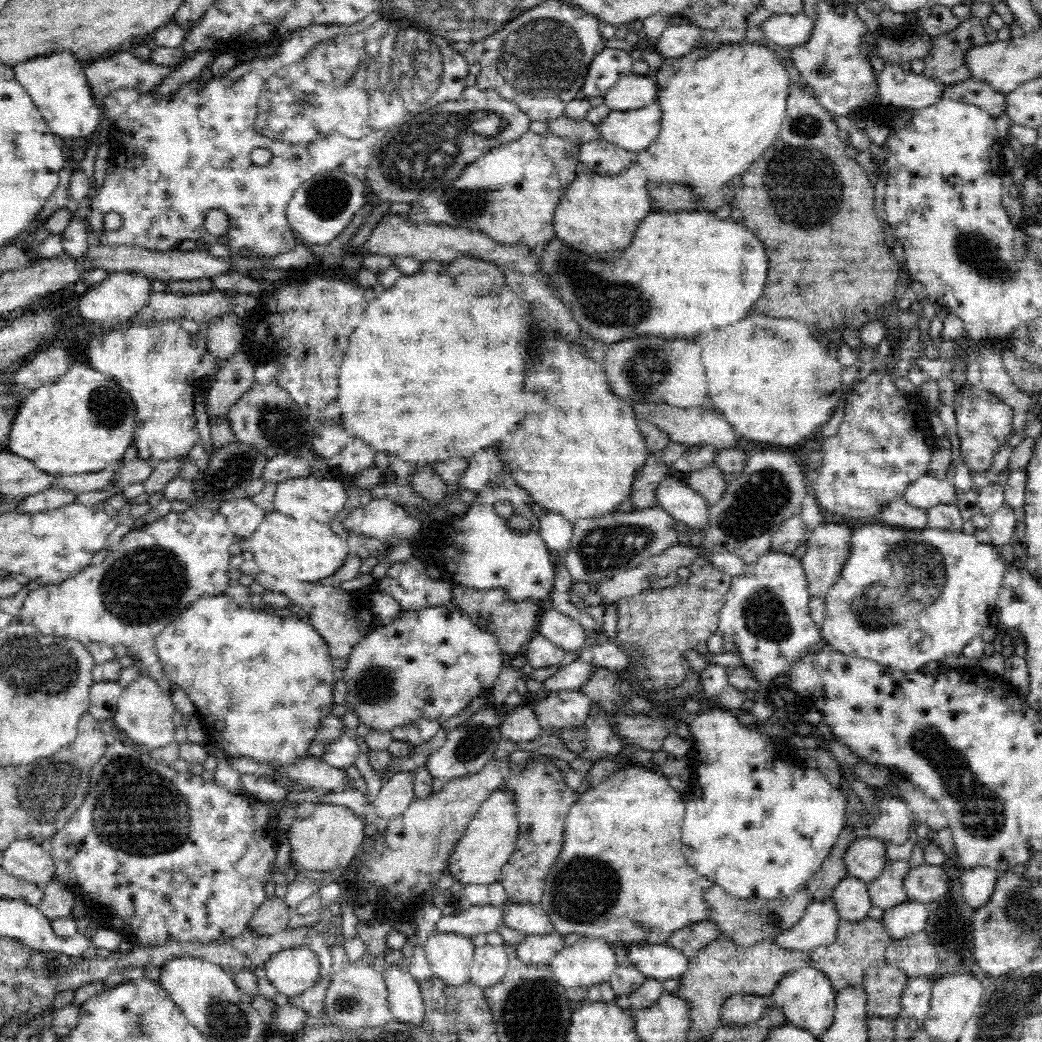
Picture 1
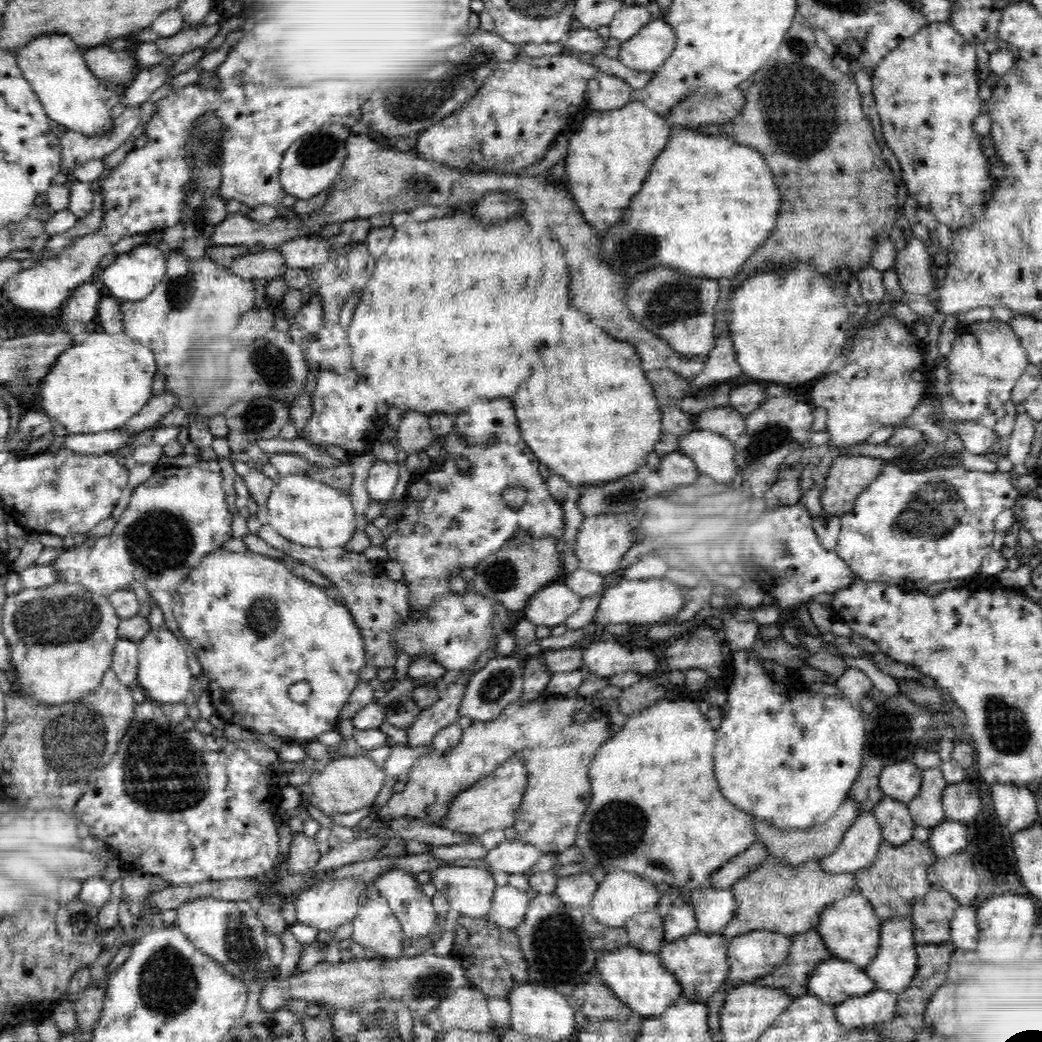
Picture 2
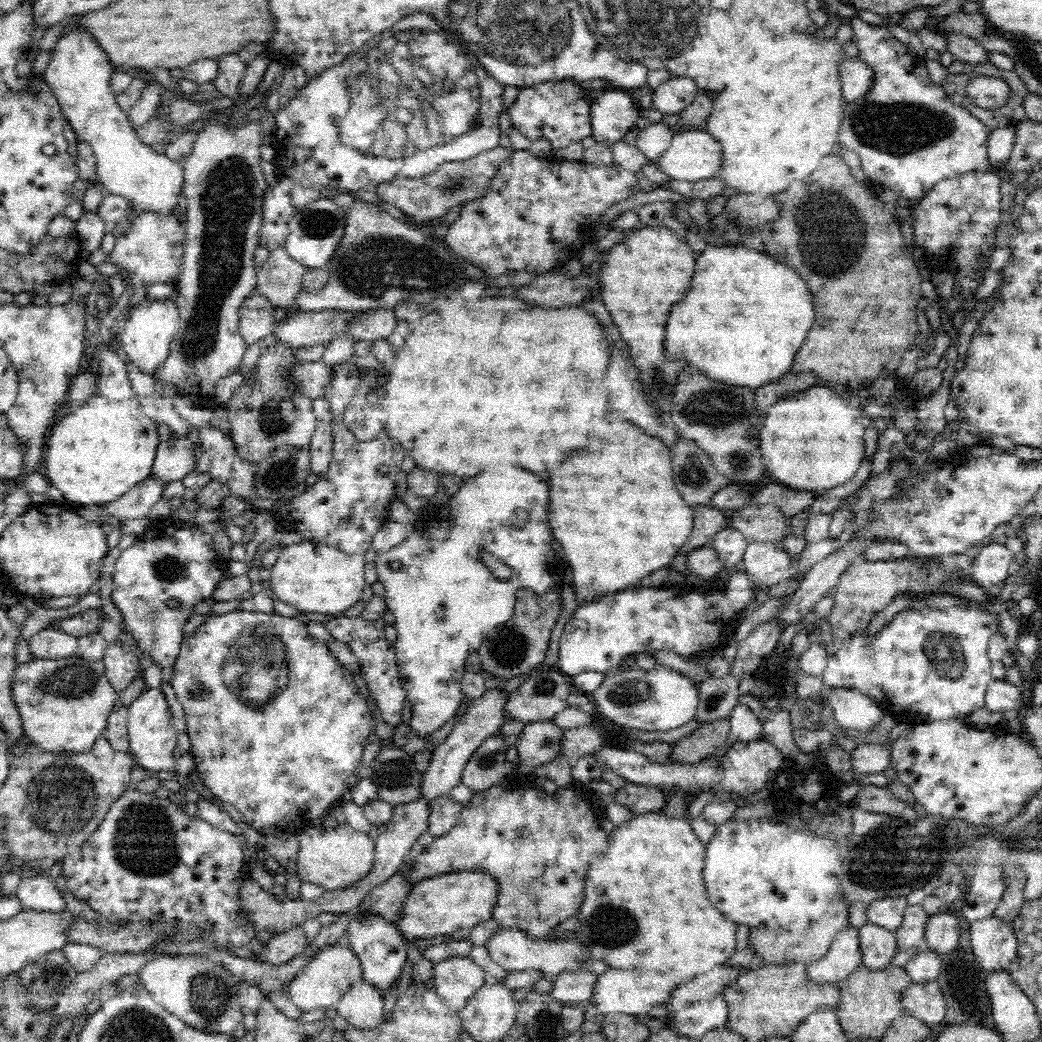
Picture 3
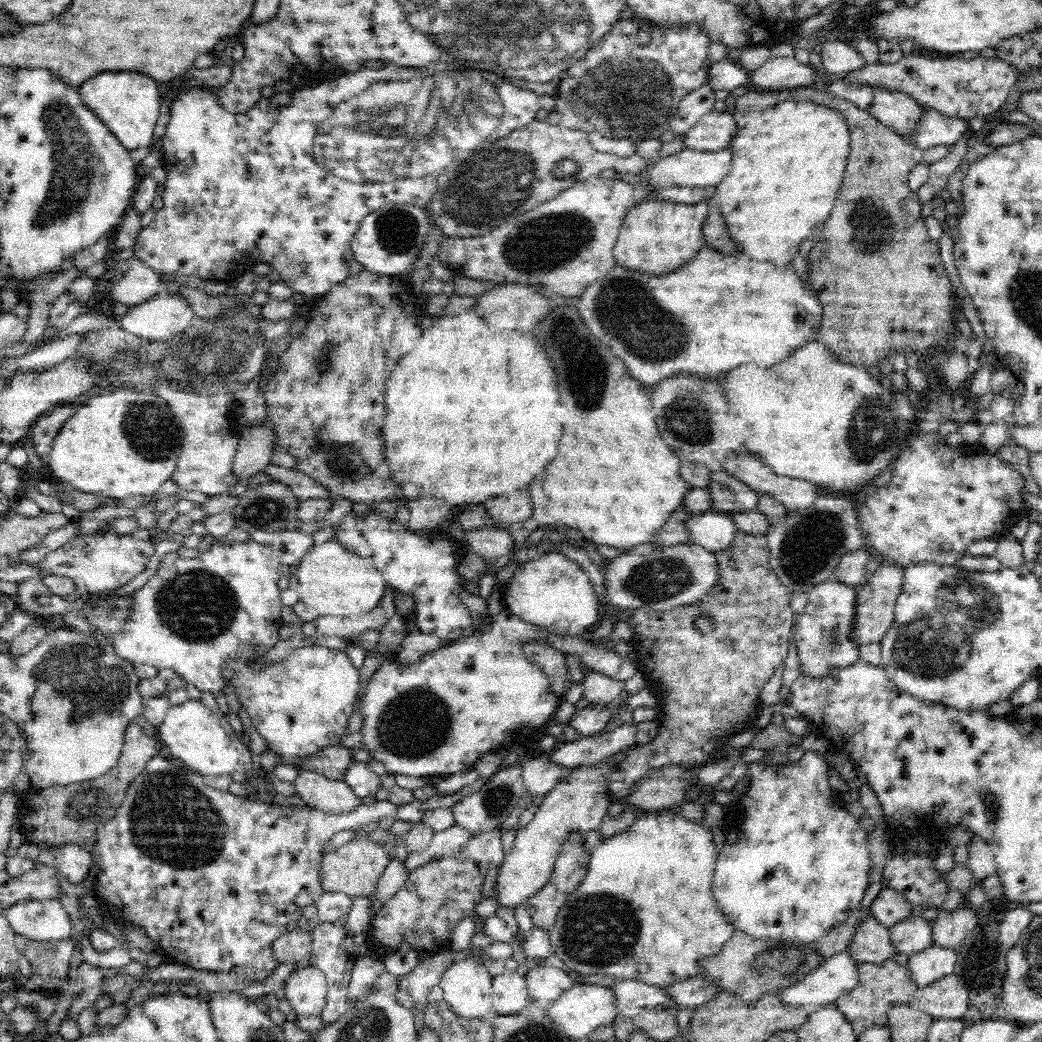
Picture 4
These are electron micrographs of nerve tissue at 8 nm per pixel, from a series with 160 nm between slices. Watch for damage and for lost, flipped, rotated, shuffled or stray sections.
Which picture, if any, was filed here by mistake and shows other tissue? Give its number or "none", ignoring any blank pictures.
none

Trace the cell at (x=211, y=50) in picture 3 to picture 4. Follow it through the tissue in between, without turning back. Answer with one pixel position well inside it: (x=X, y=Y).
(x=158, y=30)

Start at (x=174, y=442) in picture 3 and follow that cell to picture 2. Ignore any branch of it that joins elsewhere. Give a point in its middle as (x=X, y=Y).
(x=152, y=413)

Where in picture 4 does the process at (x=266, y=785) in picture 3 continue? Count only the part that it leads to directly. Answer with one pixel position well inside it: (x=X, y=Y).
(x=299, y=707)

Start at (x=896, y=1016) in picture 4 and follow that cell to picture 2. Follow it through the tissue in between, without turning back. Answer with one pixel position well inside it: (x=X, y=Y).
(x=932, y=912)

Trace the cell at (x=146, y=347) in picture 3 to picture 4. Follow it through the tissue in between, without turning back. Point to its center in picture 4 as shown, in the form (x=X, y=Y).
(x=164, y=316)

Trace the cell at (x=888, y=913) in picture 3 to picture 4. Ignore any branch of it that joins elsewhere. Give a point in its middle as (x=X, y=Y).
(x=890, y=908)

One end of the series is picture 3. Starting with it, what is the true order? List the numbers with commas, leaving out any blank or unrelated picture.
3, 2, 1, 4

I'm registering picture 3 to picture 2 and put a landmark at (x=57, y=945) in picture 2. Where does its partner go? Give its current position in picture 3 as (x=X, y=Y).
(x=28, y=1004)

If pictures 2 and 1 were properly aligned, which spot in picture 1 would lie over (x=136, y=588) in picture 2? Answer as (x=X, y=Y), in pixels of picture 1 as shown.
(x=116, y=630)

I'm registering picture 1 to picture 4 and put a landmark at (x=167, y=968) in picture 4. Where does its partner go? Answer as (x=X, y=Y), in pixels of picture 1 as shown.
(x=128, y=958)

